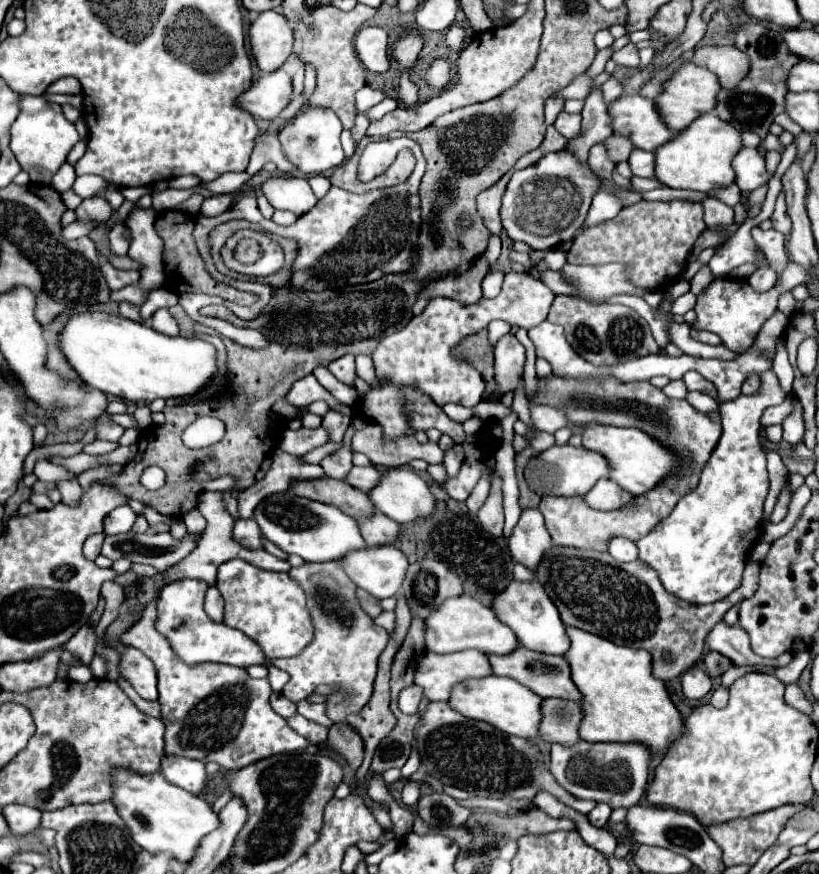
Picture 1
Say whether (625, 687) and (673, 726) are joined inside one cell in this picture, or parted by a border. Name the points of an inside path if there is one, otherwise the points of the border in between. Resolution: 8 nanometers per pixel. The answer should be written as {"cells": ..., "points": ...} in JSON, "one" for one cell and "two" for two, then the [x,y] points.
{"cells":"one","points":[[662,718],[674,721]]}

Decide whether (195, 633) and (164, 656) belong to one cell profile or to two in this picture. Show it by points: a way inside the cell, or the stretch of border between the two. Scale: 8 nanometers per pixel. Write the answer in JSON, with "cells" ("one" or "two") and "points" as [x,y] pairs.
{"cells":"two","points":[[159,596],[156,621],[158,631],[171,641],[172,649],[187,664],[193,665],[211,661],[247,669]]}

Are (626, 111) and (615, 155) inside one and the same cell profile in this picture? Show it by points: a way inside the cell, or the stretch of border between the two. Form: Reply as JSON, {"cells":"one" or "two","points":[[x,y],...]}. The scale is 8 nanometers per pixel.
{"cells":"two","points":[[614,134],[629,137],[634,142],[634,145],[637,148]]}

